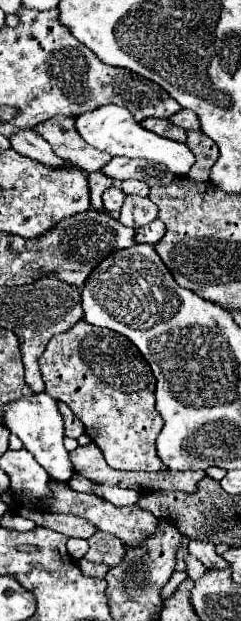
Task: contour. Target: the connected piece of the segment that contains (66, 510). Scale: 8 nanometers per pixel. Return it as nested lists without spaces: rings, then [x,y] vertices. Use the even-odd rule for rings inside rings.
[[[52,482],[50,488],[54,488],[54,500],[42,500],[42,504],[46,506],[48,512],[58,512],[58,514],[74,514],[74,516],[84,516],[96,530],[102,532],[110,532],[116,538],[120,538],[124,542],[124,546],[128,548],[138,548],[142,546],[142,542],[156,534],[158,530],[158,520],[154,514],[150,514],[148,510],[142,510],[140,506],[126,506],[126,508],[116,508],[114,504],[110,504],[104,498],[98,498],[94,494],[80,494],[76,490],[72,490],[68,484],[64,482]]]

